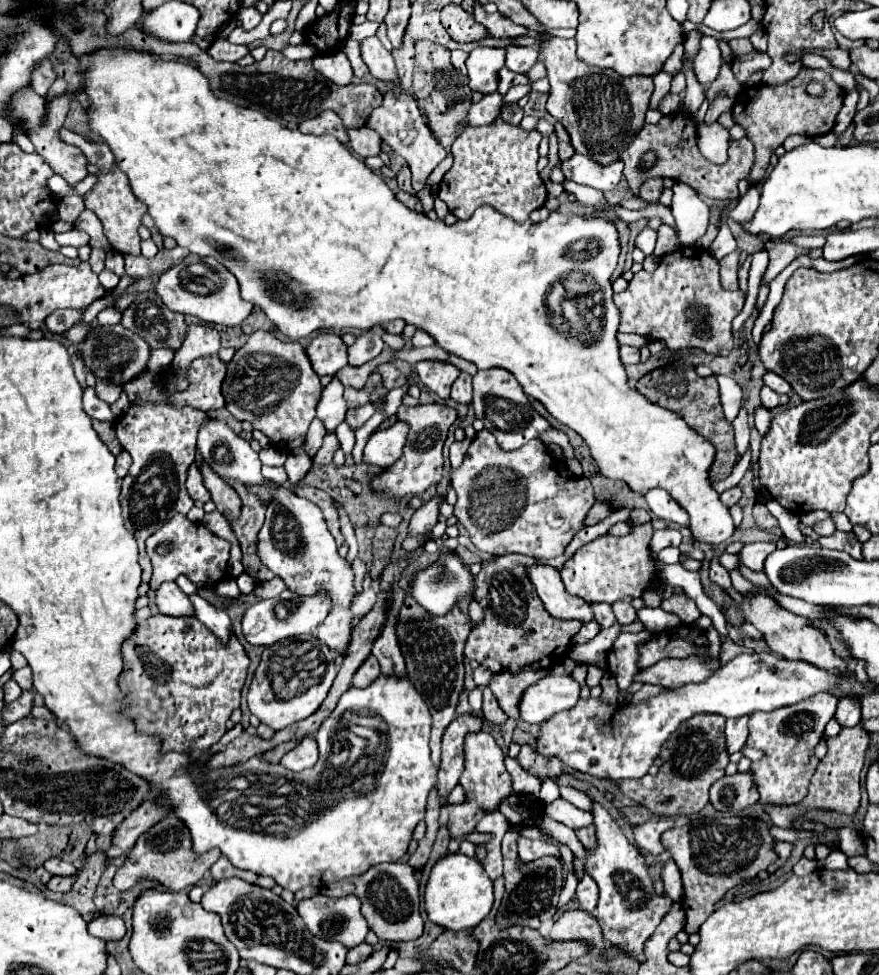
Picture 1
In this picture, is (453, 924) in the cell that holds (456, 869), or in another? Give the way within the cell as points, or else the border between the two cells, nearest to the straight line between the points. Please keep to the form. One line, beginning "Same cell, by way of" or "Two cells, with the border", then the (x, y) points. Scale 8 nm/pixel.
Same cell, by way of (455, 924)

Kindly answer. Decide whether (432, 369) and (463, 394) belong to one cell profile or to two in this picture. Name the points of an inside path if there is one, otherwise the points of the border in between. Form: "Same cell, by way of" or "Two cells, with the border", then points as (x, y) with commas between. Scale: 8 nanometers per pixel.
Two cells, with the border (450, 398), (452, 384), (456, 381), (456, 378), (461, 374), (461, 371)

